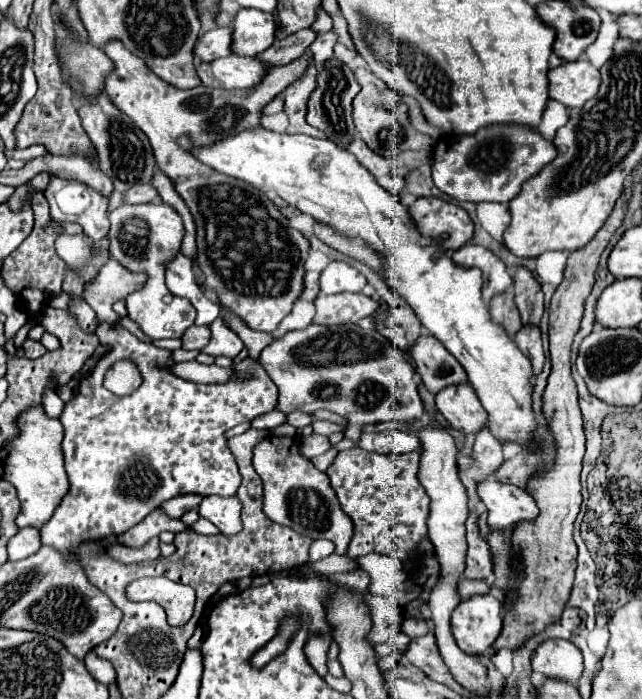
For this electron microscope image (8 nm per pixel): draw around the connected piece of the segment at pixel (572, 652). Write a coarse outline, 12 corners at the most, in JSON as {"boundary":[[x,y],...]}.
{"boundary":[[565,640],[539,644],[535,672],[577,682],[581,650]]}

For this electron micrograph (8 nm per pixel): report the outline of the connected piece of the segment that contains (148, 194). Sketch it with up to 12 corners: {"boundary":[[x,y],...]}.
{"boundary":[[136,182],[125,204],[147,204],[157,196],[150,183]]}

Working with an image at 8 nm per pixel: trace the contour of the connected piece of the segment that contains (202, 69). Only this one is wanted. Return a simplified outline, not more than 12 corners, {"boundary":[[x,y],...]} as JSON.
{"boundary":[[231,54],[203,62],[205,86],[245,90],[271,66],[257,56]]}

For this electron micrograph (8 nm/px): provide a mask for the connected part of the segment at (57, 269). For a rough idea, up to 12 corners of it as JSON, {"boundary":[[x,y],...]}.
{"boundary":[[33,198],[35,226],[3,262],[5,284],[29,310],[15,346],[61,292],[65,264],[57,234],[79,234],[57,222],[47,198]]}

